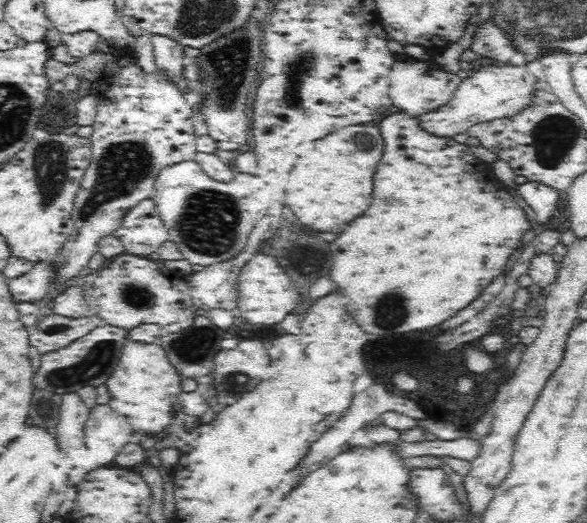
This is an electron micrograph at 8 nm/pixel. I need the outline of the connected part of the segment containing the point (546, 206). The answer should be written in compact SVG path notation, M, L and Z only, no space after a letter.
M530 182L517 185L517 192L511 193L510 187L508 189L504 185L504 192L510 194L512 197L522 199L534 213L532 225L544 225L548 221L548 217L552 215L556 201L558 201L558 193L552 188L547 188L542 184L531 184Z

